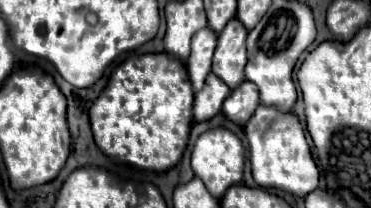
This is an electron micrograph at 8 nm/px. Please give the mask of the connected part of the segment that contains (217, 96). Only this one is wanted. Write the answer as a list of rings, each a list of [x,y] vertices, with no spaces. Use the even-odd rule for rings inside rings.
[[[209,74],[203,90],[199,90],[195,94],[195,102],[193,102],[195,122],[203,122],[203,120],[209,120],[215,114],[219,114],[221,104],[229,94],[231,94],[231,88],[227,88],[227,84],[223,84],[223,80],[219,80],[219,76]]]

